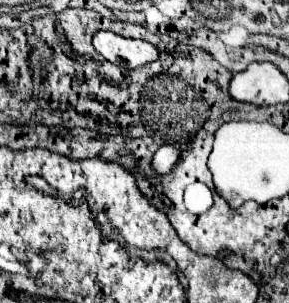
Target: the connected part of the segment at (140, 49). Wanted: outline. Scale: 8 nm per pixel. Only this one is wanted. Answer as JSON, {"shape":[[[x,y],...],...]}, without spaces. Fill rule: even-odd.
{"shape":[[[111,31],[95,33],[93,45],[109,63],[125,69],[139,69],[159,59],[159,51],[155,45],[137,39],[125,39]]]}

